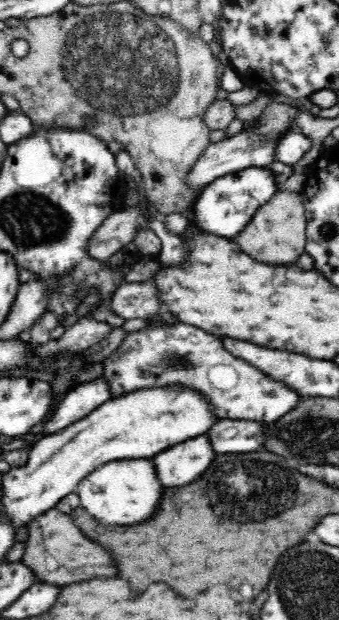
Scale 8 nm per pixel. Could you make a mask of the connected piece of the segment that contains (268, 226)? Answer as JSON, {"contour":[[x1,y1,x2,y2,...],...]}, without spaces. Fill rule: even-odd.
{"contour":[[279,190,265,205,258,207,255,215,243,226,243,231,239,231,233,240,257,261,287,265,305,253,306,223,305,203,301,193]]}

